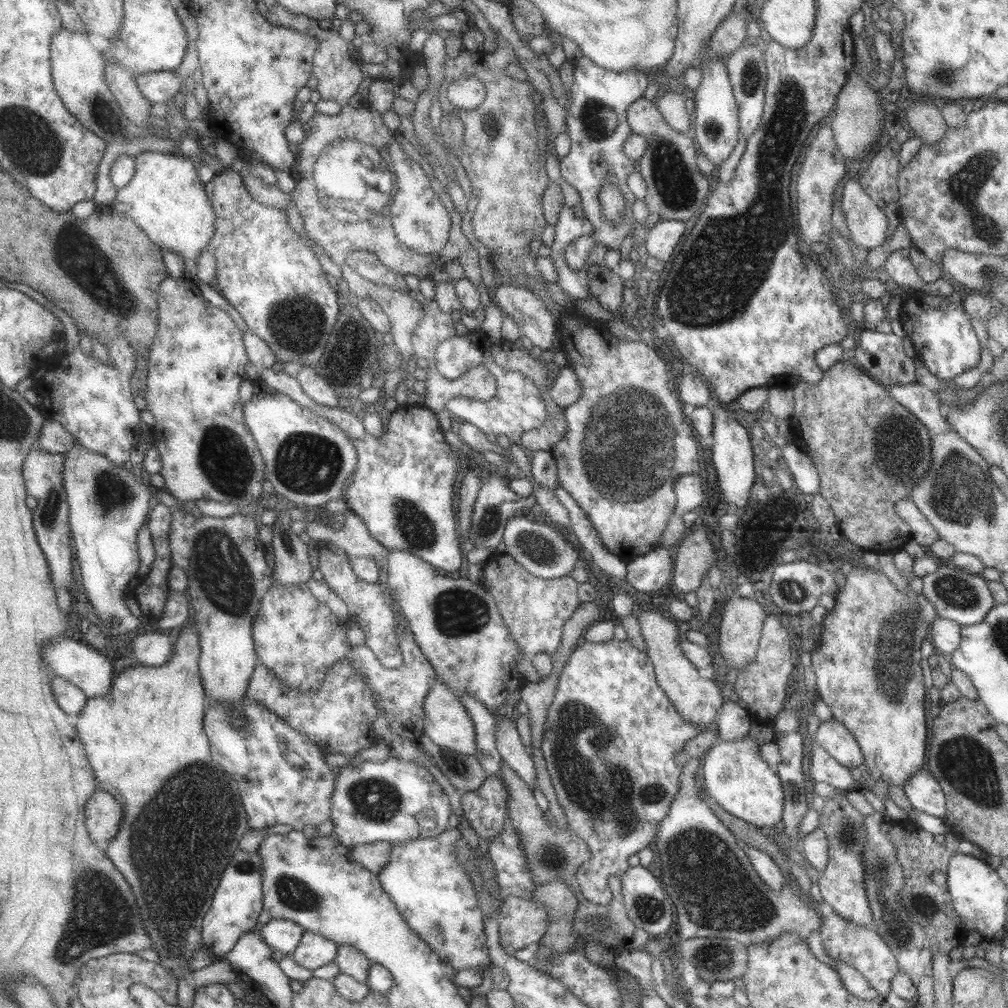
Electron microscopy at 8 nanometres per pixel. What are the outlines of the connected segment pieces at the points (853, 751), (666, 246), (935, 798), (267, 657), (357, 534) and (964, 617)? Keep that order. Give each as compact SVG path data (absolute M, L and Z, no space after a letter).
M835 718L820 722L814 736L817 745L841 766L851 770L863 764L854 736Z
M659 219L646 230L644 251L661 263L668 262L673 254L673 248L681 240L683 232L685 232L683 221Z
M925 767L909 776L907 783L901 788L914 810L936 818L943 818L946 814L942 789Z
M274 583L263 597L262 607L254 620L254 641L259 660L290 687L303 693L319 691L331 667L349 658L352 652L354 645L349 642L348 624L339 620L329 606L319 602L307 583Z
M352 511L345 516L342 528L334 530L320 522L311 522L306 524L306 534L317 542L325 540L341 547L350 558L363 557L379 560L388 559L390 554L390 549L371 535L363 518Z
M942 563L935 569L935 572L929 572L922 576L922 592L935 610L937 616L954 620L961 626L971 626L979 624L987 611L994 605L991 593L987 583L980 574L971 574L959 568L947 568Z

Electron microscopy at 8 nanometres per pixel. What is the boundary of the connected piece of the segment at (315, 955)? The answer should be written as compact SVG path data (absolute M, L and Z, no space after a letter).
M306 931L302 943L290 955L295 961L299 961L301 966L314 971L335 961L338 952L339 945L334 940L329 940L317 932Z

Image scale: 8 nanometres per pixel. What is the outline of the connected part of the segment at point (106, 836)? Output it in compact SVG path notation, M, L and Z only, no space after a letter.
M99 788L87 805L86 824L91 838L105 849L121 830L125 817L122 802Z

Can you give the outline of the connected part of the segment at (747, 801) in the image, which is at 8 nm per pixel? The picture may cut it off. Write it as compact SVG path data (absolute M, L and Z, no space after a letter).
M748 735L731 741L719 740L700 761L703 791L708 797L723 811L760 830L773 828L782 820L784 795L776 772L761 758L759 747Z

